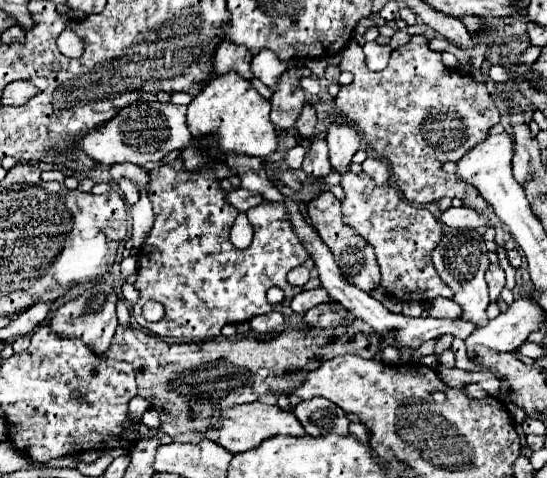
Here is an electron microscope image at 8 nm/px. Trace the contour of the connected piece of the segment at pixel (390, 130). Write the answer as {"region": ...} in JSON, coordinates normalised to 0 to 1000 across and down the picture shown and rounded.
{"region":[[[753,75],[746,92],[724,100],[713,117],[713,134],[698,151],[676,151],[669,142],[662,96],[654,96],[647,84],[633,92],[622,117],[622,142],[644,151],[647,172],[640,180],[625,180],[625,188],[611,205],[611,218],[633,255],[647,255],[651,272],[665,285],[673,305],[717,347],[724,385],[735,397],[739,414],[761,427],[786,427],[819,410],[841,414],[852,431],[867,439],[888,439],[892,427],[874,406],[874,397],[867,397],[867,389],[856,389],[837,368],[819,368],[808,356],[815,339],[837,339],[837,331],[859,318],[859,310],[867,310],[874,297],[885,297],[896,280],[896,268],[910,259],[914,234],[888,180],[867,172],[863,159],[845,155],[834,142],[815,142],[804,126],[804,109],[790,109],[775,75]]]}

